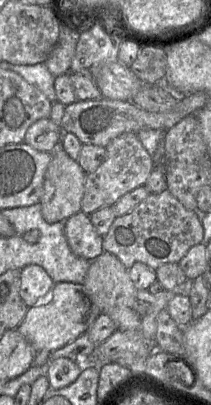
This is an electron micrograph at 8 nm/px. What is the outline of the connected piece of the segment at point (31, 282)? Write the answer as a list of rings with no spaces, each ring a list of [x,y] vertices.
[[[28,265],[20,270],[19,294],[28,308],[46,303],[51,298],[54,284],[46,271],[38,265]]]

